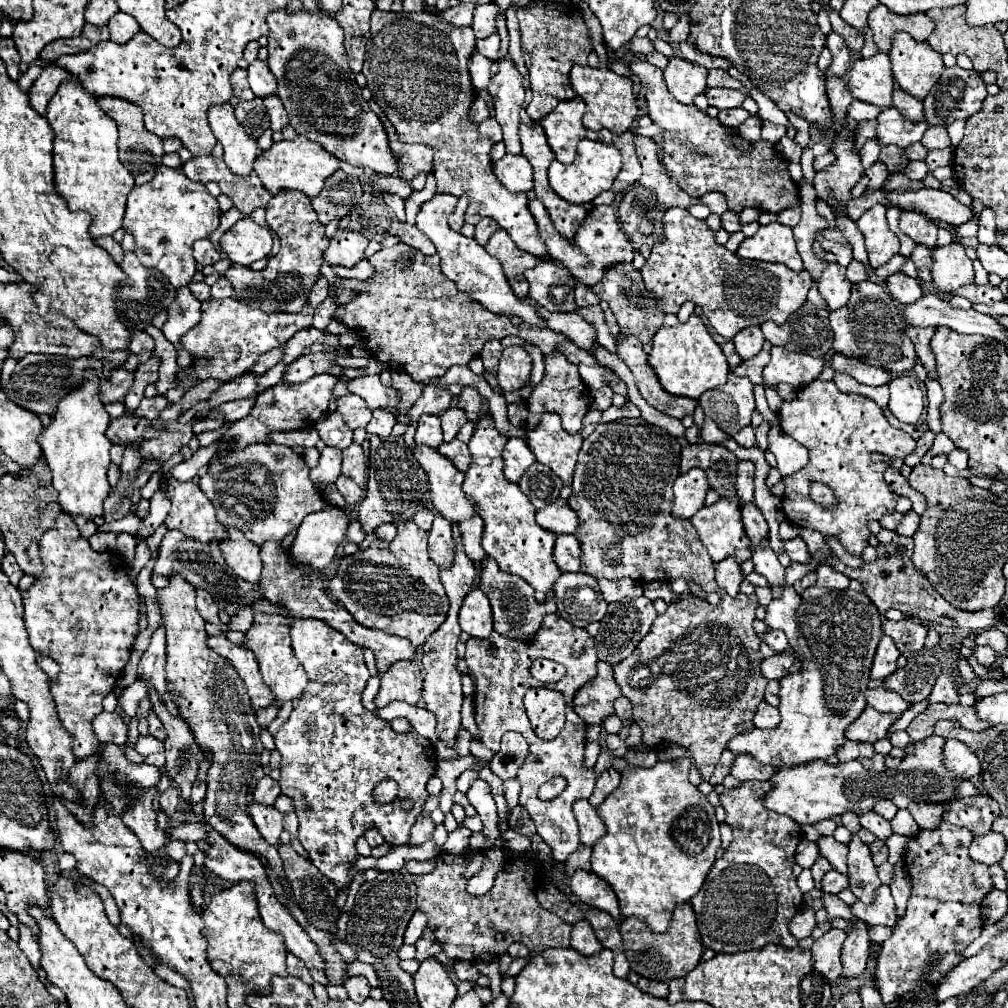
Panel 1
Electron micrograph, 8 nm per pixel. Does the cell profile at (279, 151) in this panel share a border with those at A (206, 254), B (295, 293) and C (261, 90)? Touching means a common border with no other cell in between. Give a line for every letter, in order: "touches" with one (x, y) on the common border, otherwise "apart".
A: apart
B: touches (293, 189)
C: apart

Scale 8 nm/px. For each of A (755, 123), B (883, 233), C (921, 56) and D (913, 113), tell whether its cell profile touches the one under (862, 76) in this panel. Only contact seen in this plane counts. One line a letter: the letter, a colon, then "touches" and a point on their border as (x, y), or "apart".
A: apart
B: apart
C: touches (890, 66)
D: touches (891, 98)

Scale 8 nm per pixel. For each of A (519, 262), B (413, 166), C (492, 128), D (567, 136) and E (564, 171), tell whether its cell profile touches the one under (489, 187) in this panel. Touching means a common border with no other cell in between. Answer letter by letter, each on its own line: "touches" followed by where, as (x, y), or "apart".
A: touches (516, 244)
B: touches (410, 143)
C: touches (483, 135)
D: apart
E: apart

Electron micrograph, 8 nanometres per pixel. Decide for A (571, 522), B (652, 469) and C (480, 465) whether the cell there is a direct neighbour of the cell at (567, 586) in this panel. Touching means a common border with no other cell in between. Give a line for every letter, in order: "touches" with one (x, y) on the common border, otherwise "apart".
A: apart
B: touches (589, 574)
C: touches (555, 583)

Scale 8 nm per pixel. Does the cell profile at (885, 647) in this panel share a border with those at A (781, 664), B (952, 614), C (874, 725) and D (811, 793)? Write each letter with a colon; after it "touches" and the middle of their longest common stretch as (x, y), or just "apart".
A: apart
B: apart
C: apart
D: apart

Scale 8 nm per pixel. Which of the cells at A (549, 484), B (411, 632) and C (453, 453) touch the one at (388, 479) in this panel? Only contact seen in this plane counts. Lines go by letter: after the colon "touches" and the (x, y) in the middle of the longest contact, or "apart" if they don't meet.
A: apart
B: touches (404, 521)
C: apart

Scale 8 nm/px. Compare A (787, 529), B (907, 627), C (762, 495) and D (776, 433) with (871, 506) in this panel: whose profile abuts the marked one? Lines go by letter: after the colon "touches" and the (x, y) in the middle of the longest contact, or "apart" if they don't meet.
A: touches (793, 522)
B: apart
C: touches (782, 508)
D: touches (798, 443)

